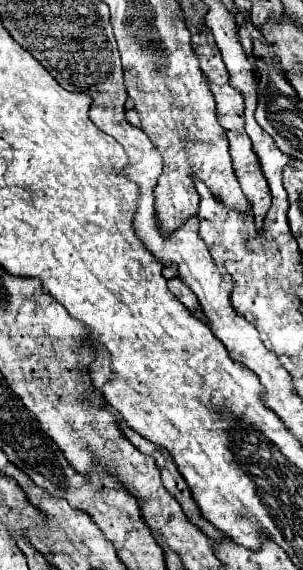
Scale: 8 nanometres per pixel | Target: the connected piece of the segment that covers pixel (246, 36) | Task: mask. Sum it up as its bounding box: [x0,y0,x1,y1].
[238,20,262,58]

